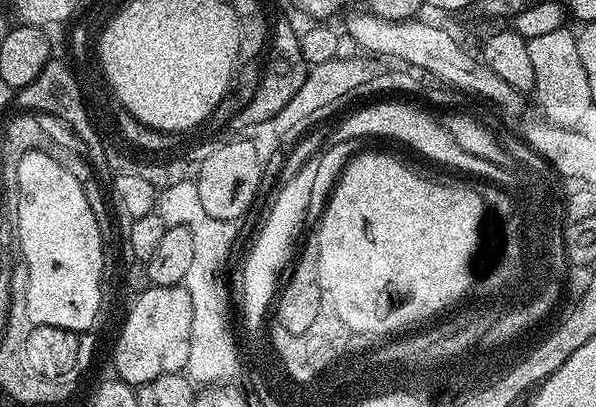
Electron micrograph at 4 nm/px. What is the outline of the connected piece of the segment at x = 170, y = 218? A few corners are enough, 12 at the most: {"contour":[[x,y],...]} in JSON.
{"contour":[[196,180],[162,188],[155,212],[186,225],[195,256],[187,373],[233,373],[221,272],[238,226],[207,215]]}

